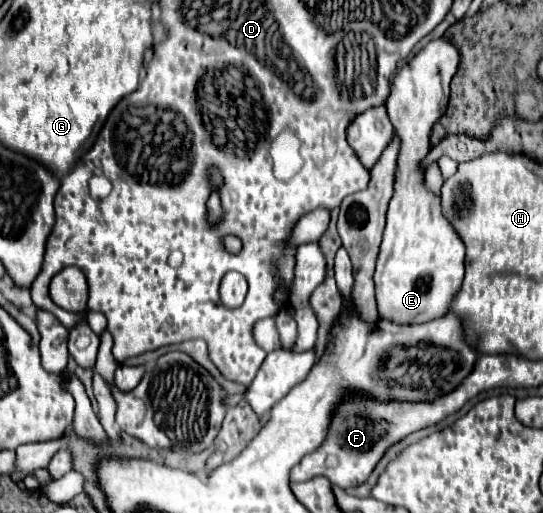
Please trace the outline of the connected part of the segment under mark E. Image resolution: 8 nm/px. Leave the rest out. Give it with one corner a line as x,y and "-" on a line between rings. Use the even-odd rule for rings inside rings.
431,41
397,73
385,103
389,119
401,137
401,151
395,193
389,201
387,225
373,279
379,317
395,323
425,323
443,317
463,281
465,247
447,219
443,219
439,197
423,187
423,171
419,169
419,161
429,151
429,131
447,107
449,83
457,71
457,63
459,53
449,41

